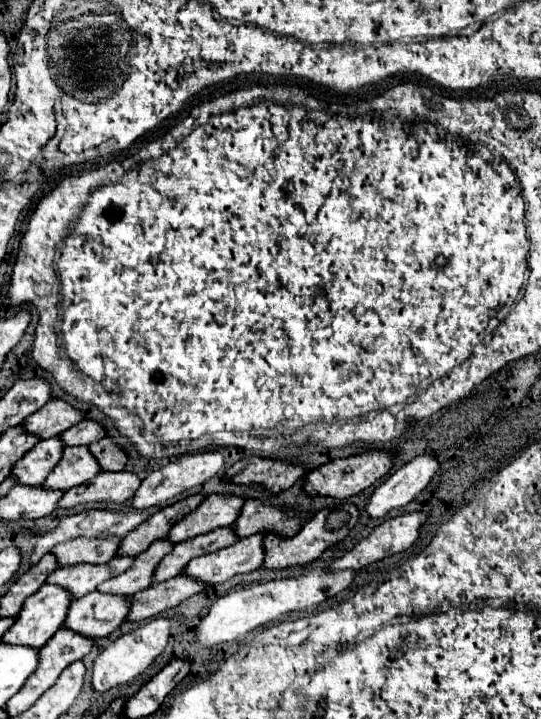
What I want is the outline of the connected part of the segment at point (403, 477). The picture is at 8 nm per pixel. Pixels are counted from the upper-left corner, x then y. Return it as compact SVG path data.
M416 456L374 490L366 504L366 514L370 518L382 518L390 510L406 506L426 488L436 470L438 460L434 456Z

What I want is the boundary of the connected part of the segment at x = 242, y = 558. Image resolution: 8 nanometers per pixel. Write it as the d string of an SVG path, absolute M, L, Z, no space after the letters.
M264 534L240 538L238 544L198 556L192 562L188 562L188 566L180 574L194 578L206 586L222 584L236 574L248 574L260 568L264 562L262 538Z

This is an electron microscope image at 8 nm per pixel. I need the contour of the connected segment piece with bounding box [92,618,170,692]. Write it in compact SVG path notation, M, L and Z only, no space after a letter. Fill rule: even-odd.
M156 618L156 620L146 622L144 626L140 626L136 630L120 636L108 648L104 648L100 652L100 656L94 660L94 666L92 666L92 690L106 692L110 688L116 688L116 686L130 682L134 676L142 674L154 662L154 658L166 648L168 638L170 638L168 628L170 628L168 620Z

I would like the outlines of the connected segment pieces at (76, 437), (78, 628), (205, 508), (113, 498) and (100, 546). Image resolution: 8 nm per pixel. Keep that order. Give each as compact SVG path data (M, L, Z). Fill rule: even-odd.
M82 420L80 424L68 428L66 432L60 434L60 440L64 446L88 446L100 438L104 438L106 432L98 422L92 420Z
M90 592L80 600L74 600L68 608L68 616L62 628L68 628L80 636L104 638L126 620L130 608L128 596L114 596L102 592Z
M212 494L194 512L178 520L168 532L168 536L164 536L164 540L176 544L176 542L184 542L188 538L212 532L222 526L230 526L234 524L236 516L240 516L242 504L244 500L238 496Z
M100 472L90 482L64 492L58 508L74 508L88 502L126 502L140 486L140 478L132 472Z
M74 538L64 544L56 544L50 554L56 556L58 568L72 564L106 564L116 556L120 540L112 538Z

